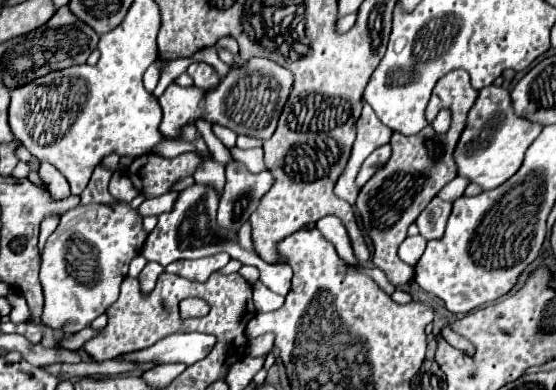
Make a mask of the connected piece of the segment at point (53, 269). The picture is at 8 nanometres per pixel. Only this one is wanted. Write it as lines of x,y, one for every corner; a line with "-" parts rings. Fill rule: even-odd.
117,203
115,207
77,205
61,215
57,229
45,243
39,273
45,293
41,319
51,329
65,327
65,333
77,333
117,301
129,261
141,251
147,237
141,221
129,203

